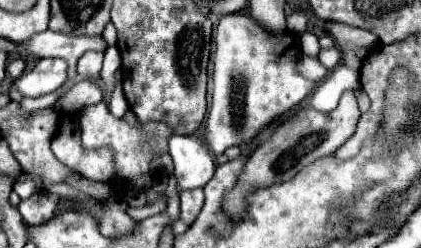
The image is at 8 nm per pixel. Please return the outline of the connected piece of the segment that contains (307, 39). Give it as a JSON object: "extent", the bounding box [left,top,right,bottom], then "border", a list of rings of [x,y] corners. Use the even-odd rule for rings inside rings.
{"extent":[301,32,321,56],"border":[[[309,32],[301,34],[301,50],[305,54],[309,54],[309,56],[317,56],[319,50],[321,50],[319,44],[317,44],[317,36],[315,34],[309,34]]]}

